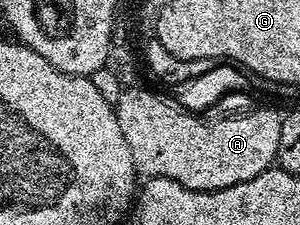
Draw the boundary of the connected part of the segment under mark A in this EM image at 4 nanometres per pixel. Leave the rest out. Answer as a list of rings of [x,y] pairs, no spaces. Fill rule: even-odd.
[[[128,87],[123,90],[124,94],[120,98],[115,98],[114,108],[118,127],[122,127],[122,135],[126,139],[126,144],[130,146],[130,155],[134,155],[137,174],[145,178],[165,177],[174,179],[182,183],[182,187],[187,189],[197,189],[198,191],[214,191],[222,187],[234,187],[234,183],[246,183],[246,179],[254,179],[254,175],[262,175],[262,171],[273,168],[276,156],[278,155],[278,139],[282,139],[282,117],[272,109],[256,109],[253,113],[248,113],[245,117],[224,117],[221,121],[203,121],[204,117],[195,112],[187,110],[182,103],[176,101],[172,95],[163,97],[160,93],[155,93],[152,89],[140,89],[141,87]]]

